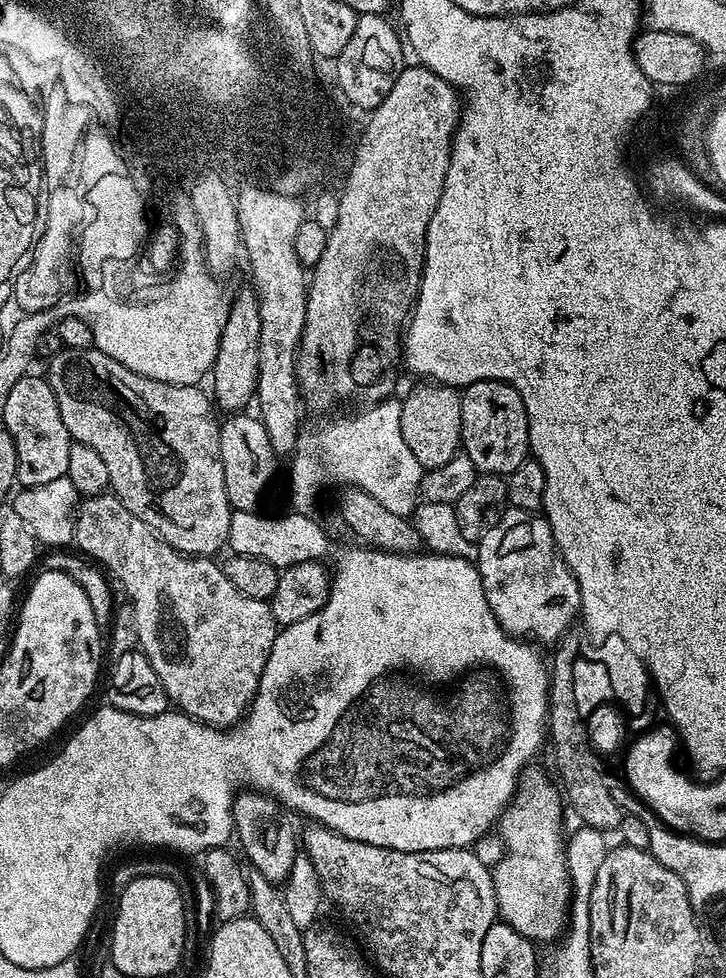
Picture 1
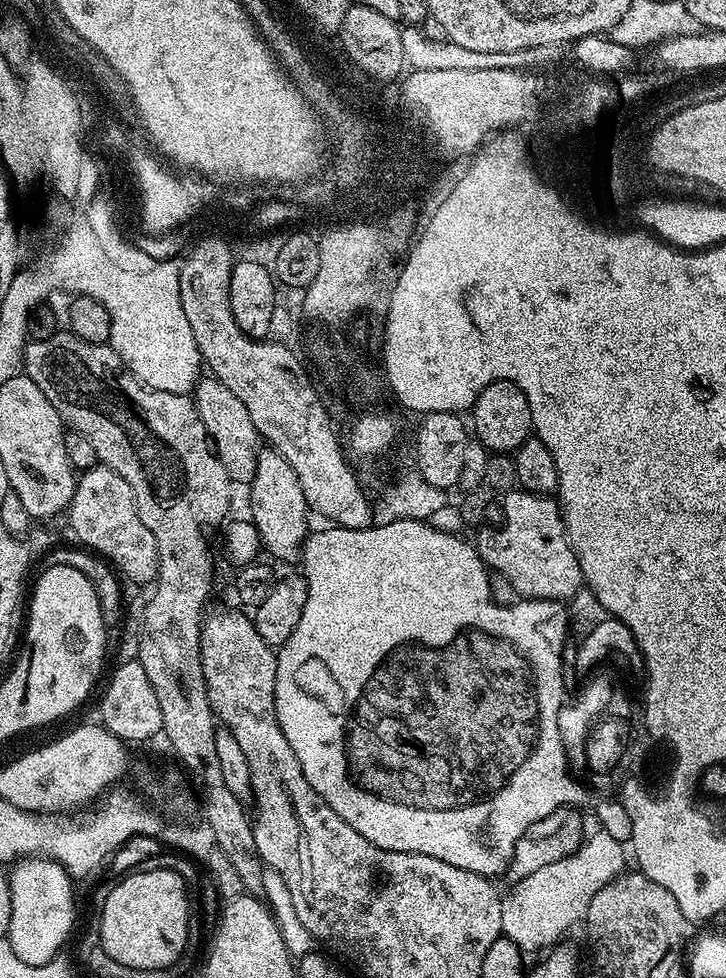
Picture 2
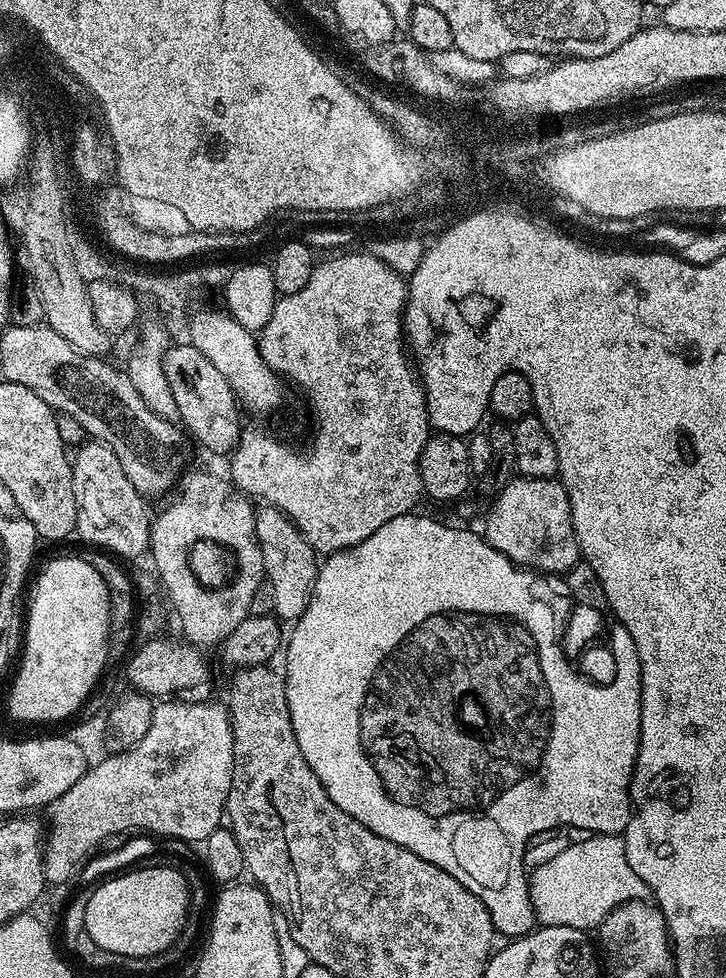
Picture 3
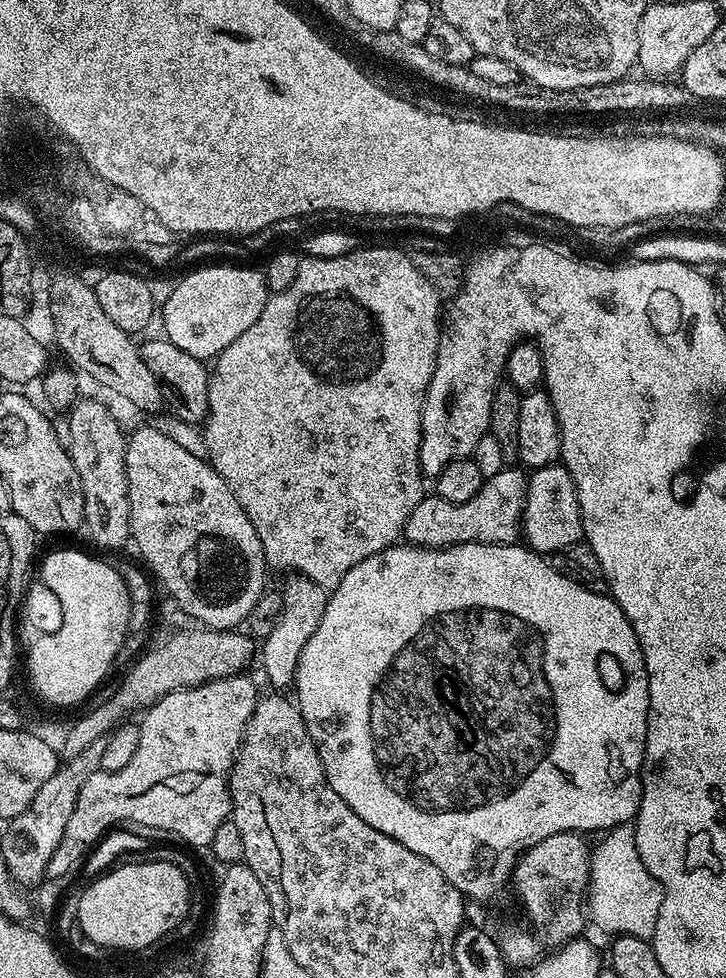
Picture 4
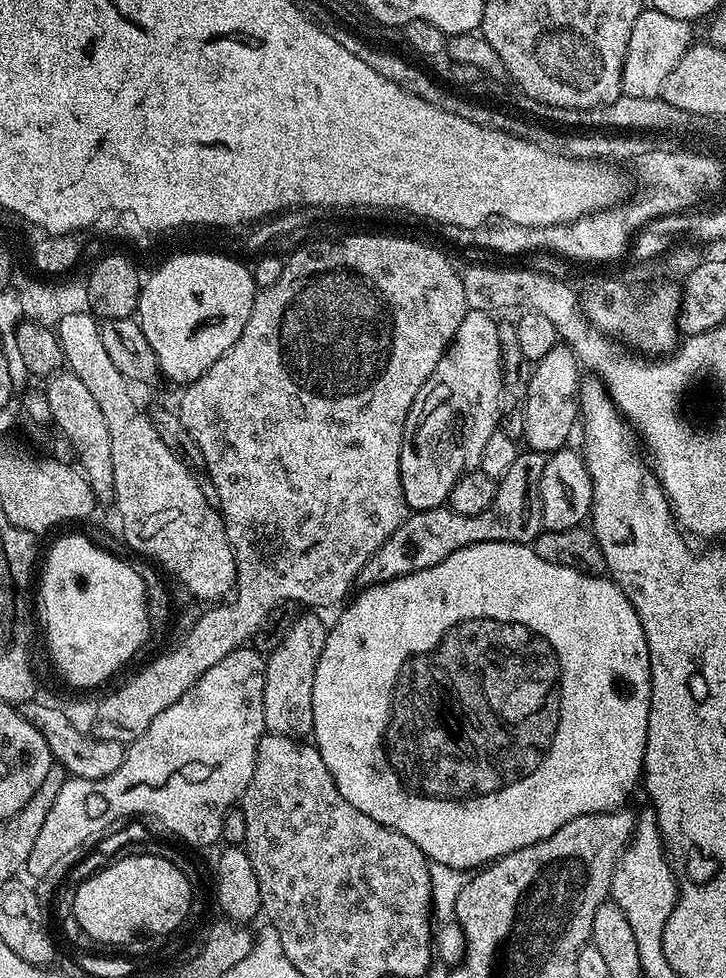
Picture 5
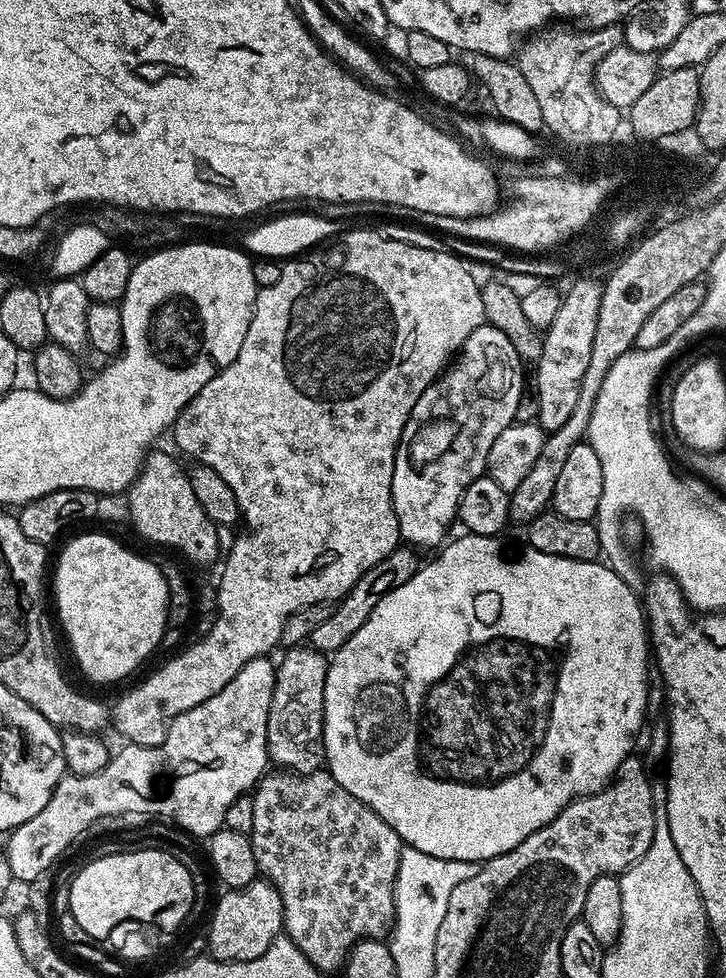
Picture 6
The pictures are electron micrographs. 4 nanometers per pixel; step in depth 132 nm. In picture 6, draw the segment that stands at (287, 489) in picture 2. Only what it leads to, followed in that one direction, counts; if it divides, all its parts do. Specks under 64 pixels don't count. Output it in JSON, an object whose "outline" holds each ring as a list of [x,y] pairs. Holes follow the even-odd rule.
{"outline":[[[301,646],[283,653],[284,661],[276,664],[274,698],[268,715],[268,759],[277,769],[288,773],[307,774],[325,767],[324,759],[324,687],[329,661],[310,646]]]}

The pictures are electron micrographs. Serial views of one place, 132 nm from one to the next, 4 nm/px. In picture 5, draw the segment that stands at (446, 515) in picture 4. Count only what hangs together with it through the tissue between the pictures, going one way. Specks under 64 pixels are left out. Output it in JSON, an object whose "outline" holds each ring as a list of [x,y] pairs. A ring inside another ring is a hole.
{"outline":[[[521,451],[514,458],[514,466],[506,470],[503,480],[496,485],[494,502],[490,502],[482,514],[458,514],[453,508],[441,506],[430,510],[409,511],[408,517],[378,546],[362,570],[356,576],[356,584],[361,589],[373,588],[375,584],[385,584],[399,576],[405,576],[430,566],[438,566],[450,554],[466,546],[486,542],[510,542],[531,545],[540,532],[545,531],[542,518],[542,470],[546,470],[548,456],[542,452]]]}

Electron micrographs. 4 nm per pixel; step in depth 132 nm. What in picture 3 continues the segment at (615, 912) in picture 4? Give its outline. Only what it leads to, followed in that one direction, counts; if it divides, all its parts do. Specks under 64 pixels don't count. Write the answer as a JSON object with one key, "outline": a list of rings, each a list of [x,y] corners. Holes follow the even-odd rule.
{"outline":[[[590,834],[542,863],[529,875],[536,919],[542,925],[571,926],[590,932],[626,901],[647,897],[645,883],[630,867],[621,835]]]}

